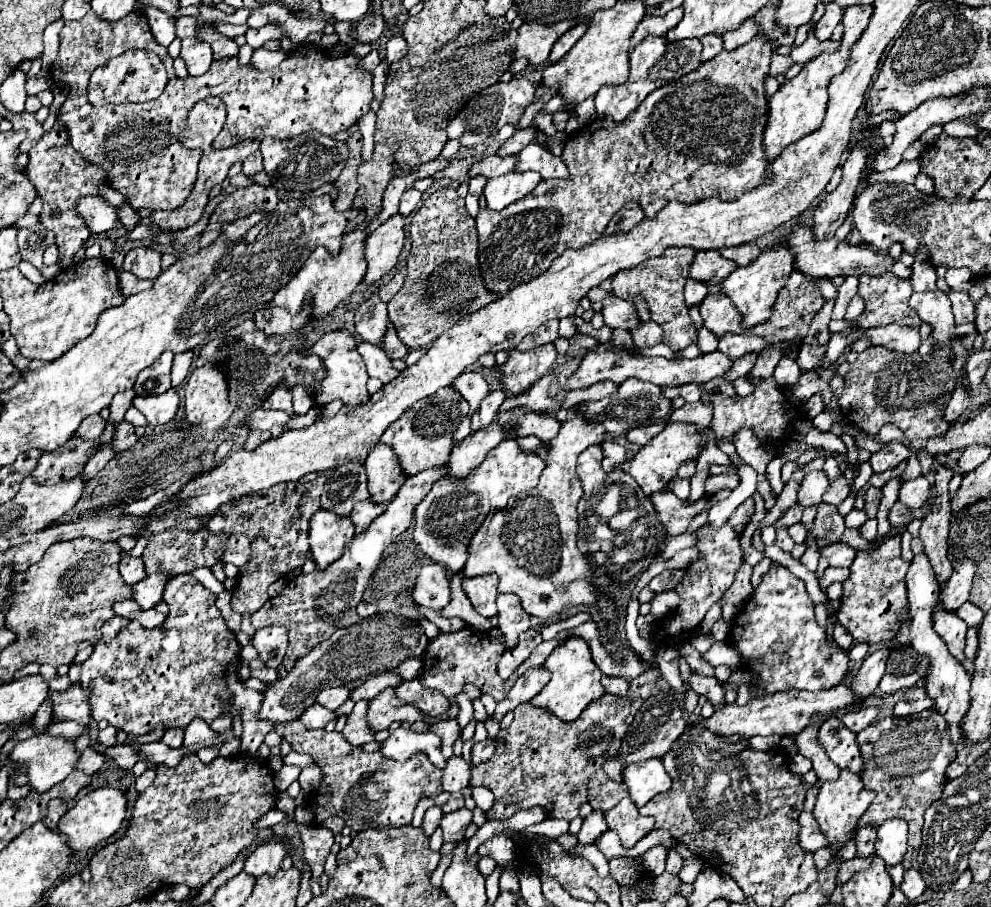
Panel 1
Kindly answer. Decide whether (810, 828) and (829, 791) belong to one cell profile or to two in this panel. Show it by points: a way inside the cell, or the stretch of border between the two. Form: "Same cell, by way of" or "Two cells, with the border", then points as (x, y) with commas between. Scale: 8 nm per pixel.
Two cells, with the border (821, 781), (814, 806), (814, 818), (816, 818), (822, 832), (826, 834), (826, 838), (830, 841), (829, 847)

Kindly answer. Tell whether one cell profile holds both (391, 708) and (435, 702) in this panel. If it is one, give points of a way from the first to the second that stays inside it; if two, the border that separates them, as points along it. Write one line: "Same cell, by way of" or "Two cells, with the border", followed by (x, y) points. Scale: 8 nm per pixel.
Two cells, with the border (395, 687), (395, 697), (399, 701), (419, 709), (419, 711), (431, 717), (432, 720)

